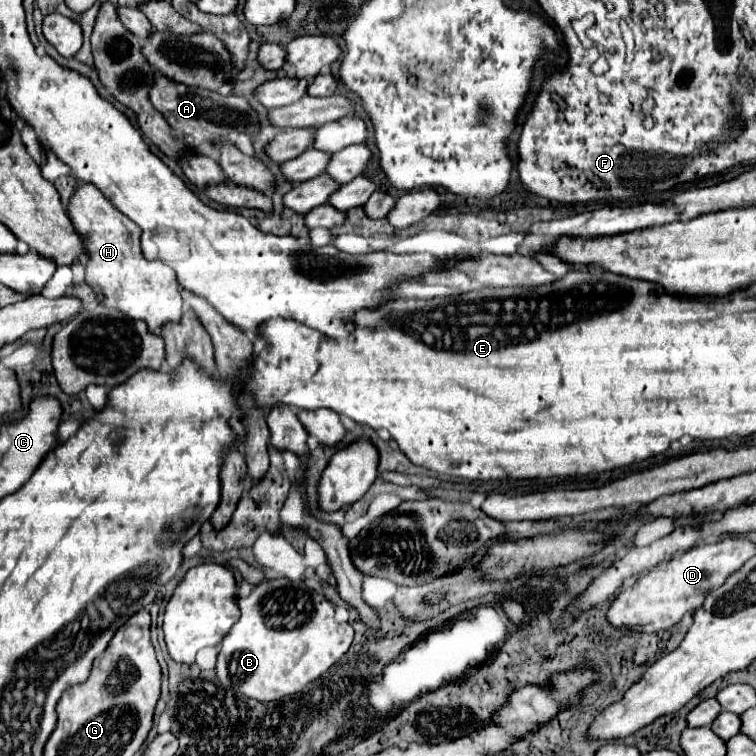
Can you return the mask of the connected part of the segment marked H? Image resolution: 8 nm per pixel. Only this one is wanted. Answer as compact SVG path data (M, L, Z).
M81 184L71 198L69 214L85 246L85 284L93 288L97 300L133 320L143 320L149 332L159 332L169 322L181 320L181 294L175 270L159 260L147 260L139 248L139 228L127 220L95 188Z

